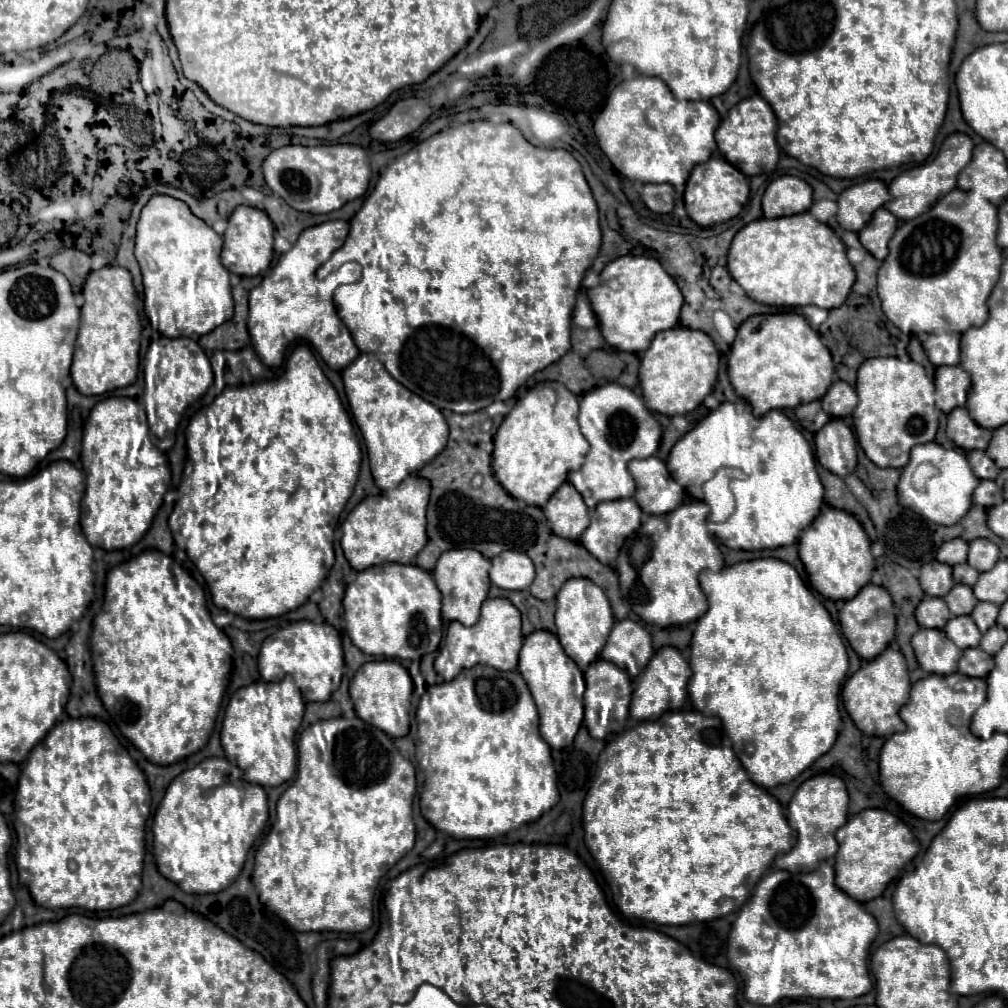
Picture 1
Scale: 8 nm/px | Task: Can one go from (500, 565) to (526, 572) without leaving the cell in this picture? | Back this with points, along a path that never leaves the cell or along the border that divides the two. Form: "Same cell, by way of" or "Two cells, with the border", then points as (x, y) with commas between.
Same cell, by way of (513, 569)

